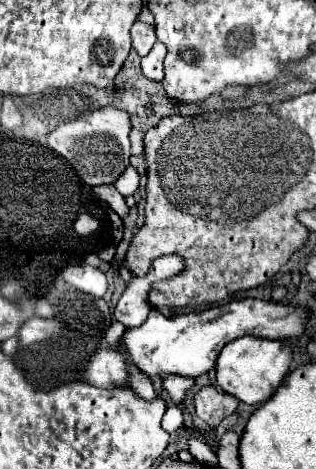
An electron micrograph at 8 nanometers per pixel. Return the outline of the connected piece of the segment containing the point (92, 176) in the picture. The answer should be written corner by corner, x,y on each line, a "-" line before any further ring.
98,108
86,118
66,120
56,124
52,132
42,140
44,146
70,162
74,172
88,186
112,184
128,166
130,160
130,116
120,108

